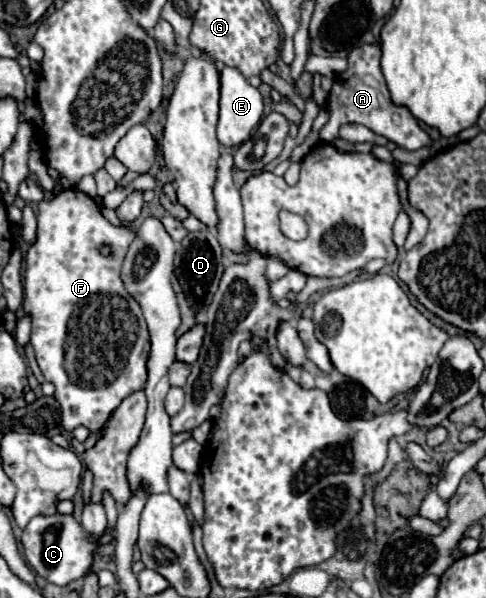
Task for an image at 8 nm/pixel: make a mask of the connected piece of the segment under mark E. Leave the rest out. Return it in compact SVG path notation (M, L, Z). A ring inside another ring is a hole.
M234 67L220 69L220 119L218 119L218 141L226 147L236 147L248 141L264 111L264 99L256 87L248 83L248 79Z

